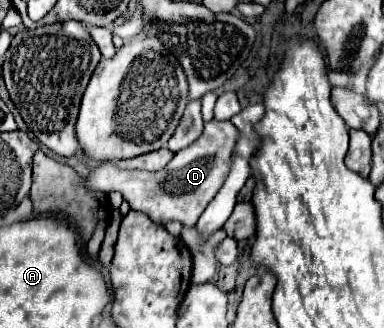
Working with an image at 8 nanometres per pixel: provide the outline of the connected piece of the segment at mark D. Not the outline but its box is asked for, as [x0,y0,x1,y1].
[82,121,236,227]

